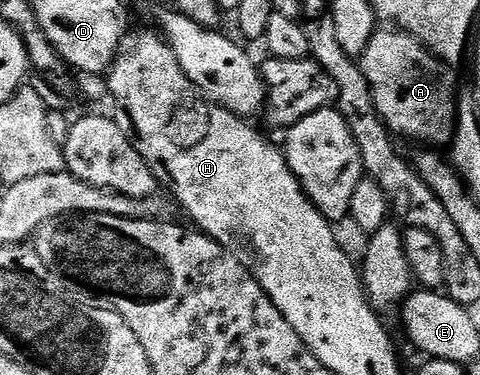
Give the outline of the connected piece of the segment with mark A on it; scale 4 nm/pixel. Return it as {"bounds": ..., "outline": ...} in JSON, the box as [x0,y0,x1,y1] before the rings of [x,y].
{"bounds":[359,29,459,145],"outline":[[[384,29],[374,31],[371,41],[367,45],[367,49],[359,56],[361,72],[367,77],[367,81],[369,82],[369,86],[373,92],[373,104],[377,106],[377,114],[380,115],[381,118],[385,120],[386,124],[389,125],[394,125],[393,123],[406,123],[406,125],[409,126],[410,129],[413,130],[423,142],[427,143],[425,145],[433,145],[429,143],[448,144],[450,140],[452,140],[455,130],[455,116],[457,113],[459,99],[456,94],[453,96],[453,83],[448,79],[447,76],[445,76],[446,68],[443,66],[441,60],[438,59],[437,56],[429,50],[429,48],[423,46],[423,44],[420,43],[420,41],[417,40],[417,38],[415,38],[413,35],[409,35],[406,33],[406,31],[402,31],[400,29],[385,30],[389,31],[384,31]]]}

